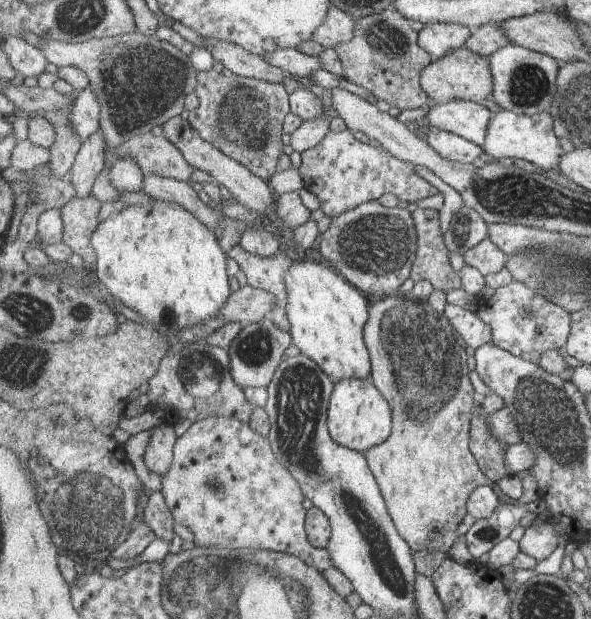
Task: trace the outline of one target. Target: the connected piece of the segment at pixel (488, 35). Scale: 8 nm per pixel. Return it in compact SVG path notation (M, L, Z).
M492 23L474 30L473 35L468 39L466 47L475 51L476 54L490 58L495 52L511 43L503 26L499 23Z

